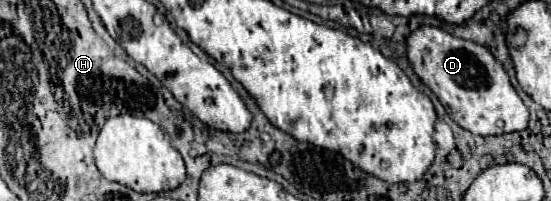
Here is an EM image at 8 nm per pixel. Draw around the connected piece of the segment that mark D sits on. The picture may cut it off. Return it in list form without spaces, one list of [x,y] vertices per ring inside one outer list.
[[[419,27],[407,39],[407,57],[421,81],[439,97],[449,117],[475,135],[503,135],[529,125],[529,109],[517,95],[503,65],[489,49],[451,37],[439,27]]]

